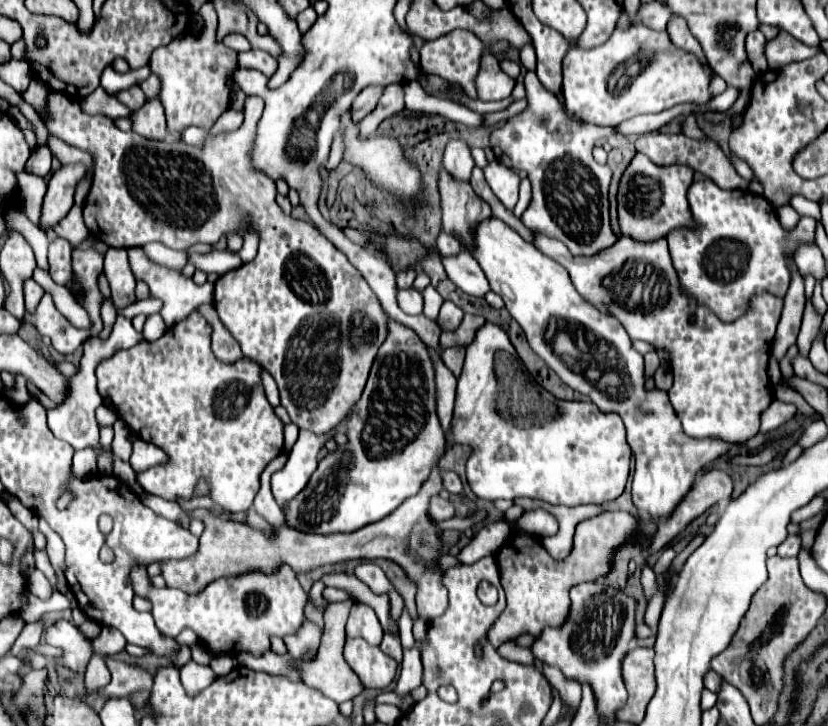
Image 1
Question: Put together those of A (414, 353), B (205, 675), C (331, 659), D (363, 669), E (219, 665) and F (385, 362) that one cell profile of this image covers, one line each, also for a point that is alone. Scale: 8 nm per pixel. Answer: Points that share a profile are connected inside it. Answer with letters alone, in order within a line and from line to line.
A F
B
C
D
E

